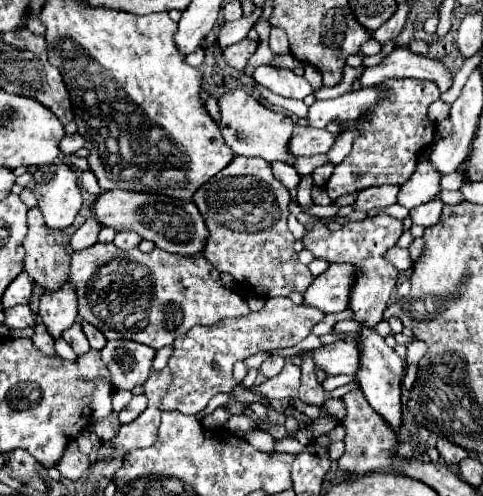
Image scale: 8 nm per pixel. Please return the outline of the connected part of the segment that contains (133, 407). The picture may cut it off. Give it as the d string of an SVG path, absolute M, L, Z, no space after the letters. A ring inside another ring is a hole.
M142 394L142 396L134 396L130 400L130 404L120 412L120 424L128 424L132 420L136 420L148 406L148 398Z

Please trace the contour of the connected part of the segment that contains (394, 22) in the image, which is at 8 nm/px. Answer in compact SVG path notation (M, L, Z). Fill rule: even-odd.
M410 2L398 4L396 12L392 14L392 18L390 18L388 22L384 22L372 36L374 36L380 44L384 44L386 40L396 40L396 36L400 34L400 30L402 30L404 24L406 24L406 16L408 16L408 14L410 14Z

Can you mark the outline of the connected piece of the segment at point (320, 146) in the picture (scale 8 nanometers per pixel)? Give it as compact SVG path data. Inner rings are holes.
M294 126L294 134L288 140L288 150L294 156L314 156L314 154L326 154L332 144L336 142L336 134L330 134L328 130L316 130L308 126Z

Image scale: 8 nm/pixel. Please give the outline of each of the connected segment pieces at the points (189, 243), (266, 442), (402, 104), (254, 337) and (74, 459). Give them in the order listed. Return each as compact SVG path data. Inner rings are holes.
M128 190L104 192L92 206L96 220L102 226L110 226L116 232L132 230L146 240L152 240L160 250L178 256L196 256L204 250L208 240L208 228L196 204L192 200L176 200L162 194L140 194Z
M260 428L248 430L246 436L244 436L244 440L250 442L254 448L258 448L262 452L274 452L274 438L268 432L260 430Z
M392 78L382 84L376 84L376 88L384 90L386 94L362 114L364 122L356 126L360 136L354 140L352 152L340 164L334 166L334 172L324 186L332 202L340 196L357 193L370 186L408 182L408 178L416 170L418 154L430 148L436 136L436 124L428 118L428 106L440 98L440 90L434 82Z
M268 298L264 308L250 312L248 316L228 318L212 326L194 326L182 338L172 344L172 356L168 368L172 370L172 382L160 402L160 410L178 410L182 414L198 414L206 408L216 394L230 394L238 382L234 382L232 366L238 360L246 360L256 352L272 352L278 348L292 348L304 340L310 330L324 318L316 308L294 304L290 298Z
M64 452L64 456L58 460L56 468L62 474L62 478L78 480L90 468L90 458L82 452Z

